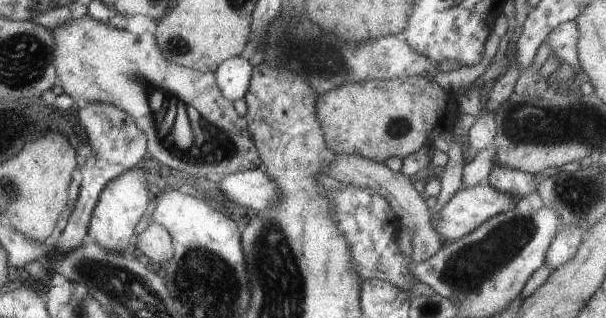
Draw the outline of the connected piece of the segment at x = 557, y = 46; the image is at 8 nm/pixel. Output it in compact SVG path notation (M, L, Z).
M576 20L560 24L547 37L552 54L555 54L563 62L569 63L576 72L580 66L577 48L578 38L579 27Z

